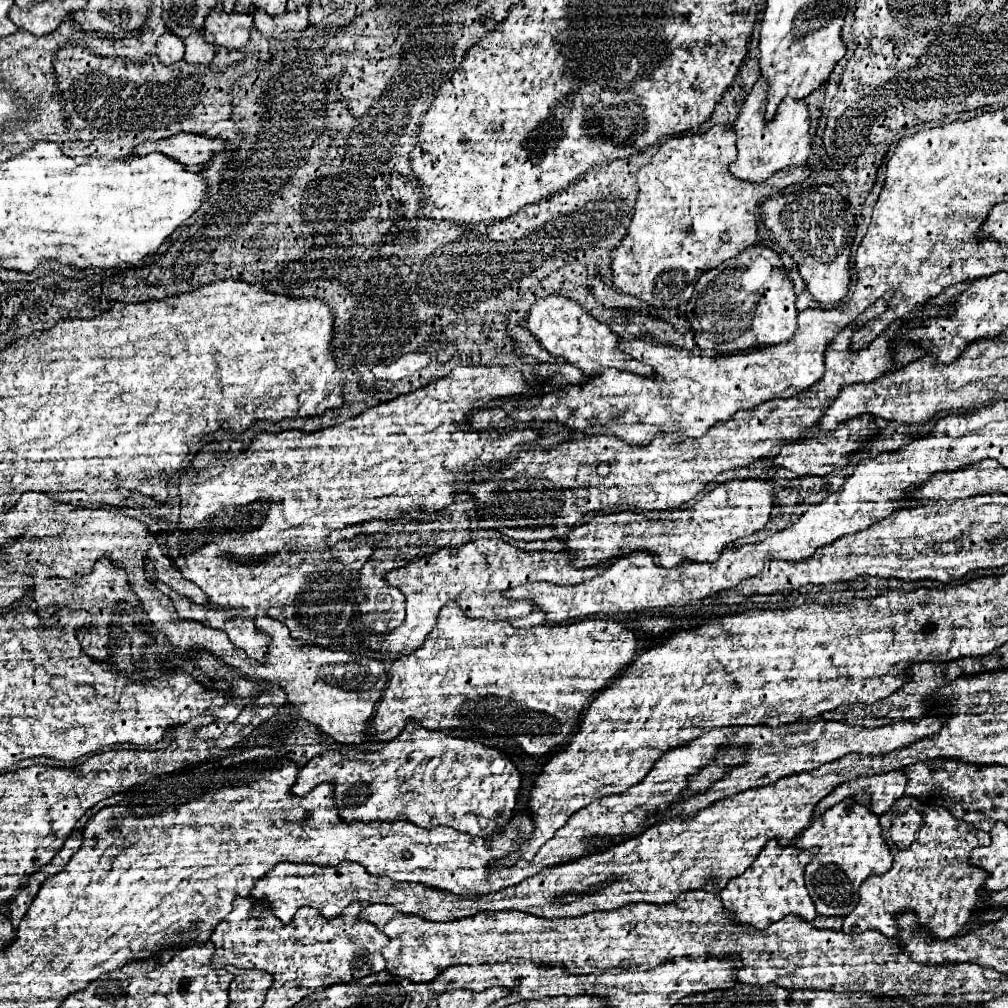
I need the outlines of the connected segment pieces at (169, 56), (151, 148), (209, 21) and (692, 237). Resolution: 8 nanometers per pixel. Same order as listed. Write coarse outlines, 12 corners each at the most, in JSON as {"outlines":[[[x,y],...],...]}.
{"outlines":[[[162,34],[156,56],[164,66],[184,58],[184,42],[174,34]],[[176,134],[142,142],[134,156],[160,152],[184,166],[206,164],[220,138]],[[218,4],[204,22],[210,44],[248,44],[252,14],[224,12]],[[734,128],[668,138],[638,170],[616,290],[678,308],[756,242],[762,184]]]}

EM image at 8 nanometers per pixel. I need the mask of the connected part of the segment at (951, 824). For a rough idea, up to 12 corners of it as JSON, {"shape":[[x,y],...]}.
{"shape":[[948,810],[924,822],[886,874],[860,886],[846,934],[914,912],[930,938],[958,936],[988,876],[972,848],[990,840]]}

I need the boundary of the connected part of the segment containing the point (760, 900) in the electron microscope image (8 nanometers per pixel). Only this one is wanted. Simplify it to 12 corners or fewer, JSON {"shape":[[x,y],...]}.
{"shape":[[768,842],[720,892],[726,916],[758,930],[812,922],[804,866],[816,850]]}

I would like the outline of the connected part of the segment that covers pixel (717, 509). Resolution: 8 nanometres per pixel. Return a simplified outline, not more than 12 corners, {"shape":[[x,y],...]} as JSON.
{"shape":[[732,480],[660,520],[594,516],[566,538],[576,568],[628,552],[714,562],[770,520],[774,482]]}

